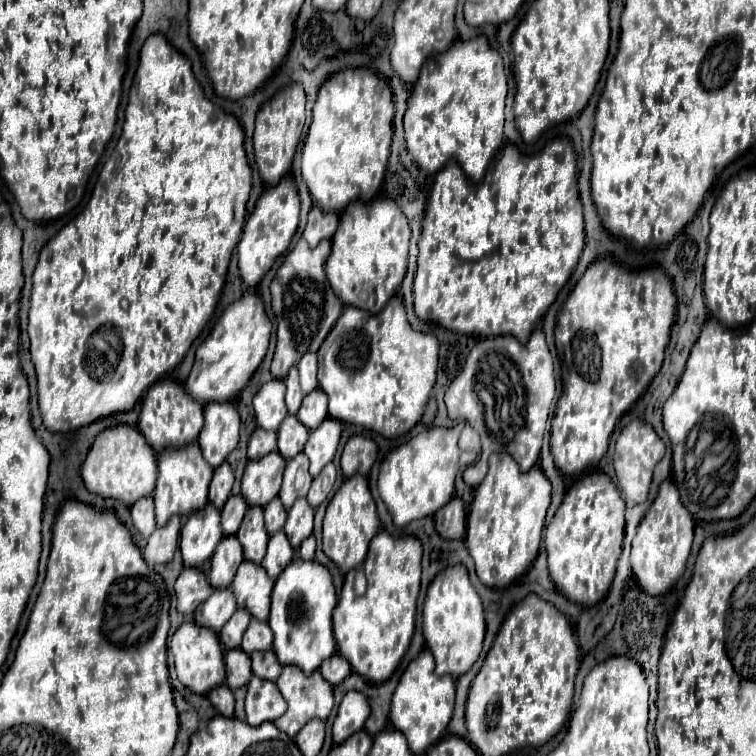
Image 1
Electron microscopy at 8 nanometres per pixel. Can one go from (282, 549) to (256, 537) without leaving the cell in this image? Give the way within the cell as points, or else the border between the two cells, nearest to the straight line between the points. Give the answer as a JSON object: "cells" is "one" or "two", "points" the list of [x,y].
{"cells":"two","points":[[261,565],[262,560],[264,559],[264,556],[267,552],[269,535]]}

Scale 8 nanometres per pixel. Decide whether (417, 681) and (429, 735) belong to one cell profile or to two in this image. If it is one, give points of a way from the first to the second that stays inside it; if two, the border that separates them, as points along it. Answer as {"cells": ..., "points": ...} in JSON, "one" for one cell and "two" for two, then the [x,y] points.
{"cells":"one","points":[[436,731]]}

